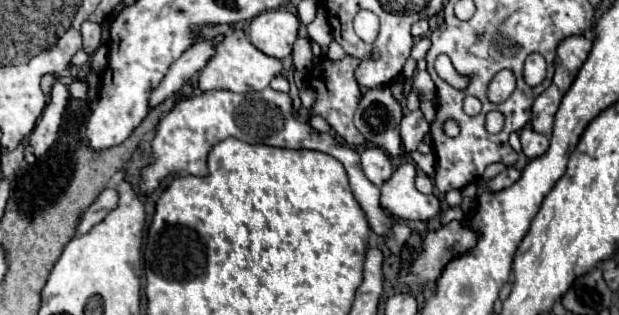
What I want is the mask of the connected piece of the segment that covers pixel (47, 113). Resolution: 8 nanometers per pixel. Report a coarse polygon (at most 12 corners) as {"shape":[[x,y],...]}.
{"shape":[[52,85],[50,101],[30,133],[36,157],[44,155],[56,141],[68,87]]}

